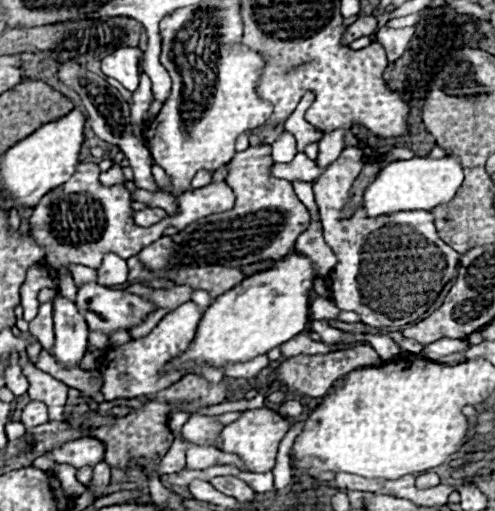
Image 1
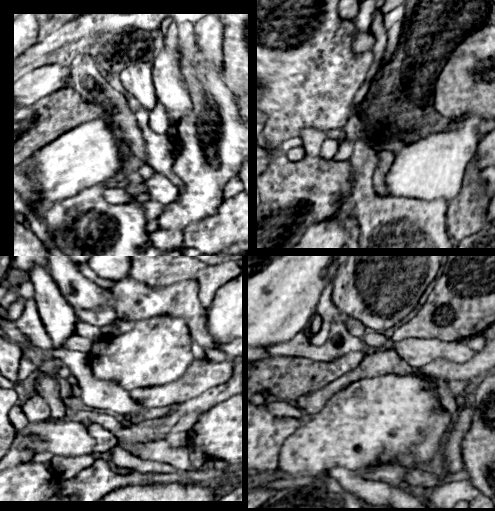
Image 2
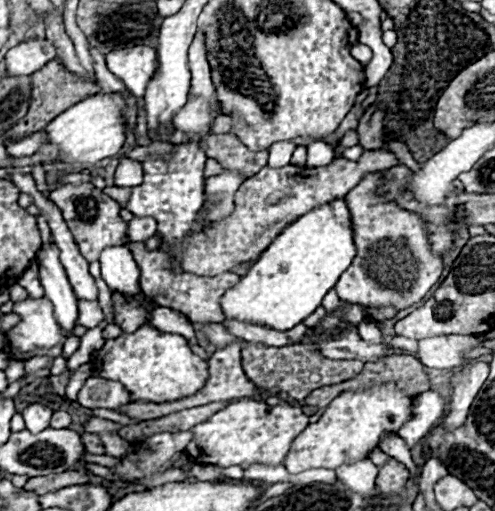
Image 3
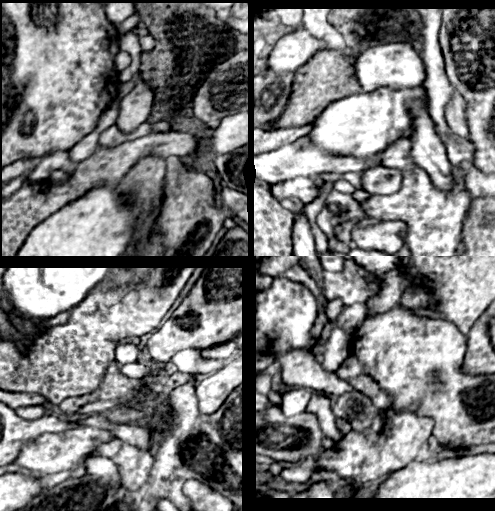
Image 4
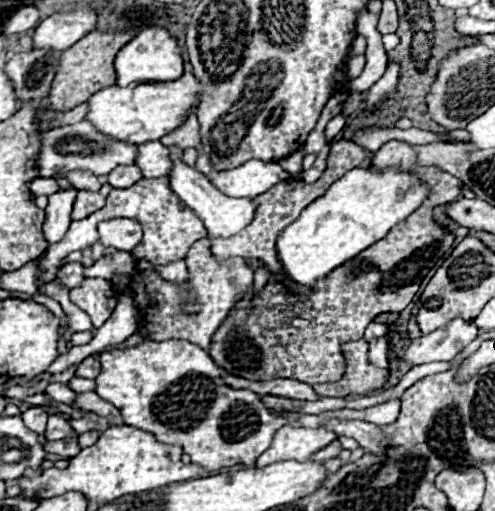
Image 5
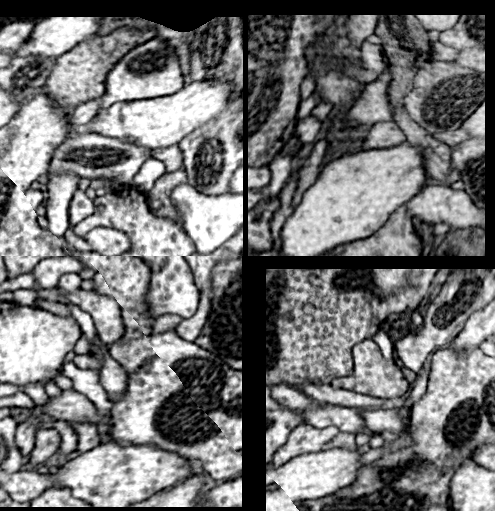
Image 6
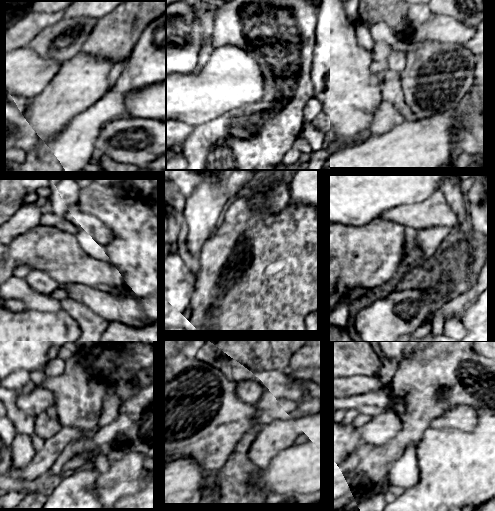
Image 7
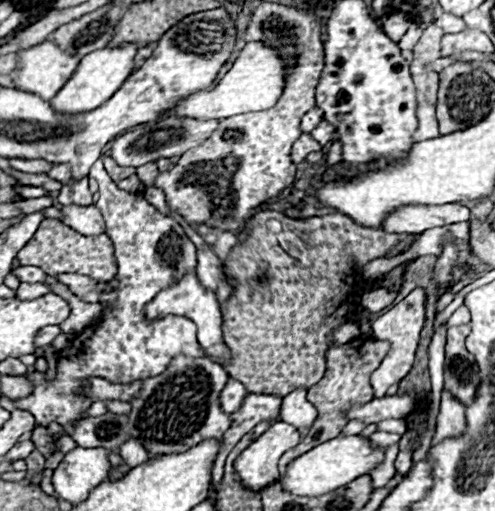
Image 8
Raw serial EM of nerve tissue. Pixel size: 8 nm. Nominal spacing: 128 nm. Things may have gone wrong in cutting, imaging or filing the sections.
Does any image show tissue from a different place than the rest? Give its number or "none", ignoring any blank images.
none

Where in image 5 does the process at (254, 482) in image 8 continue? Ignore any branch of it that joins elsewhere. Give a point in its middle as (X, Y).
(290, 444)

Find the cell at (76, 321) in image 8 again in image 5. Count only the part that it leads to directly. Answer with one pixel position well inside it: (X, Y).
(96, 297)

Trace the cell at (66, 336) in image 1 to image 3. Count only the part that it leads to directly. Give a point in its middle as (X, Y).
(59, 291)

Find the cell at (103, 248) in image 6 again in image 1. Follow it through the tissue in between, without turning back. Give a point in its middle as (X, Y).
(151, 216)

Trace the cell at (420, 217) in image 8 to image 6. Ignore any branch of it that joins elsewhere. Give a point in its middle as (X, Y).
(435, 204)

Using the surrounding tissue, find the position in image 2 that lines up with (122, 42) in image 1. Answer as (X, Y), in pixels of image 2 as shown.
(133, 57)

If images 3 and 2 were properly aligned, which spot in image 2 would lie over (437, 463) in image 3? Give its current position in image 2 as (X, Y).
(443, 463)

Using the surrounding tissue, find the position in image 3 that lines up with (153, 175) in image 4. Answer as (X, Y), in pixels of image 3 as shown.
(393, 182)

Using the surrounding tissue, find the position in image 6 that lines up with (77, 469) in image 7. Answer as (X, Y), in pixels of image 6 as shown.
(72, 465)

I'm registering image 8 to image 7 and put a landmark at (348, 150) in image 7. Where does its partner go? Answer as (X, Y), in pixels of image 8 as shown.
(371, 163)

